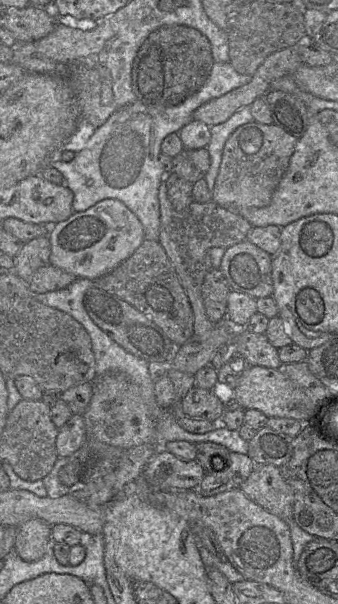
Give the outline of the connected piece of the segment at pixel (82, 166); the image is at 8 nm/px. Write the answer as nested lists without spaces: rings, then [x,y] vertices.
[[[215,62],[205,84],[178,105],[149,106],[136,100],[115,111],[103,125],[92,131],[85,145],[75,153],[71,161],[50,163],[51,167],[62,173],[64,184],[73,192],[73,211],[85,211],[104,199],[118,199],[139,219],[145,239],[158,241],[158,190],[166,176],[159,161],[163,139],[171,133],[178,133],[193,120],[193,113],[201,105],[249,83],[251,78],[238,73],[229,62]]]

